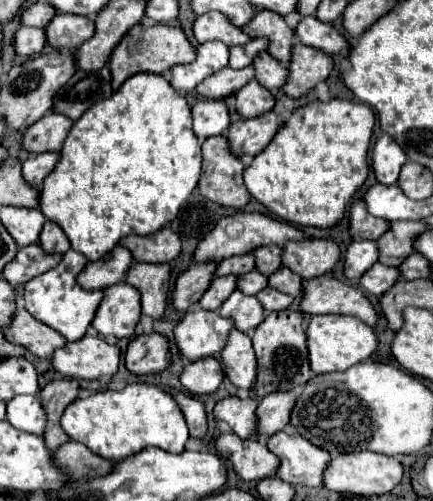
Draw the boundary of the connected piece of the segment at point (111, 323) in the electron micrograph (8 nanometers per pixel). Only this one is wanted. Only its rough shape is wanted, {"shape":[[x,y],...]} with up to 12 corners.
{"shape":[[128,283],[104,291],[92,327],[132,337],[140,293]]}

